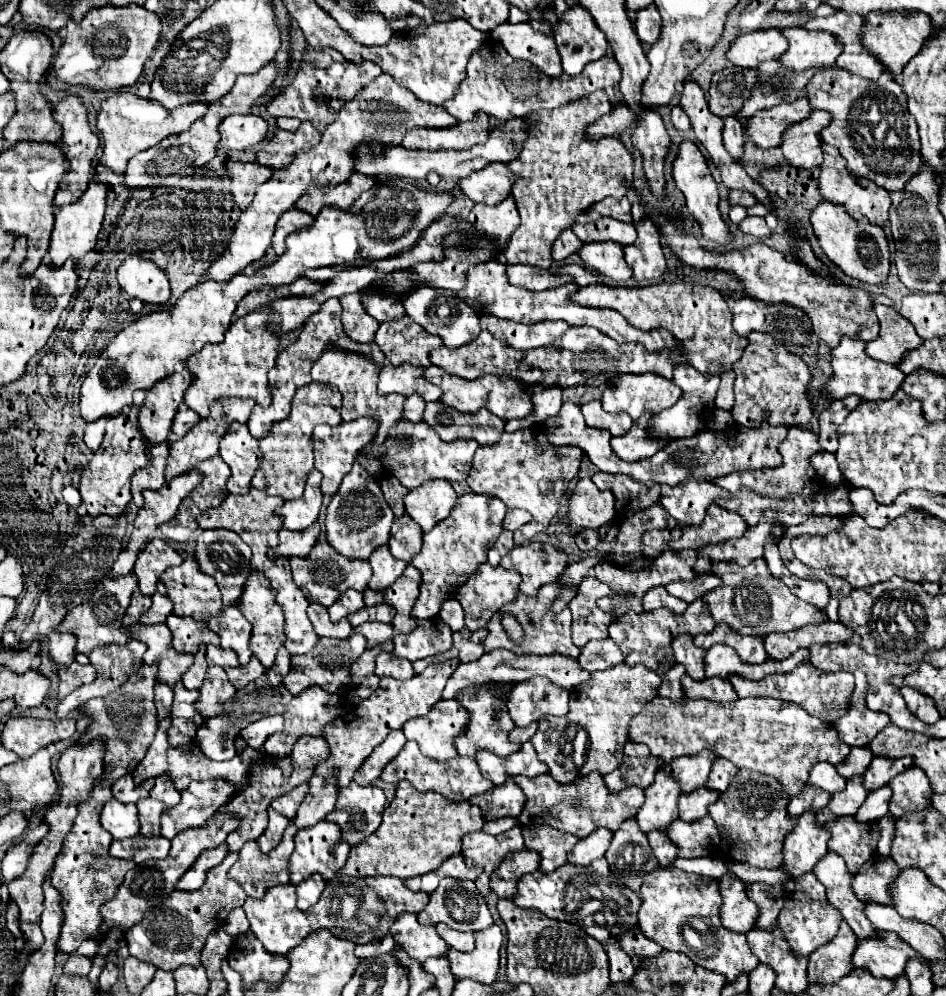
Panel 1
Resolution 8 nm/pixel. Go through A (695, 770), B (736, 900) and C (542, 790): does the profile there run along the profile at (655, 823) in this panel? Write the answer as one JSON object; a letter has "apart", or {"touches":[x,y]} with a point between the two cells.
{"A":{"touches":[673,778]},"B":"apart","C":{"touches":[643,803]}}

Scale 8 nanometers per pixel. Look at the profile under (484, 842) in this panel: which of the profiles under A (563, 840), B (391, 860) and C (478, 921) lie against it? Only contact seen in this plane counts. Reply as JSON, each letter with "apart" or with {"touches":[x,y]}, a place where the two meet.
{"A":{"touches":[522,835]},"B":{"touches":[465,835]},"C":{"touches":[478,890]}}

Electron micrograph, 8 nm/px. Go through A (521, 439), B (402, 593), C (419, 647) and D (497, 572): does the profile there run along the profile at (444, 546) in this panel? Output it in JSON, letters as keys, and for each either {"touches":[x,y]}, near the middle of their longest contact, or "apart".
{"A":{"touches":[492,495]},"B":{"touches":[418,589]},"C":{"touches":[426,618]},"D":{"touches":[469,577]}}

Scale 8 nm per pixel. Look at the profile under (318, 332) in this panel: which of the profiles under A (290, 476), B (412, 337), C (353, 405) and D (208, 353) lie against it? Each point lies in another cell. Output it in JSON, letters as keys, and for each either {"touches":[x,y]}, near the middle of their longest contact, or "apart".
{"A":{"touches":[289,411]},"B":{"touches":[380,350]},"C":{"touches":[344,351]},"D":{"touches":[268,383]}}

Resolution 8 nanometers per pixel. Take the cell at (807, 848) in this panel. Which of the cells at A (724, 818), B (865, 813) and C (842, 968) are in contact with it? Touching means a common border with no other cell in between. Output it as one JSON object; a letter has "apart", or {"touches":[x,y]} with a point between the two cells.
{"A":{"touches":[783,843]},"B":"apart","C":"apart"}

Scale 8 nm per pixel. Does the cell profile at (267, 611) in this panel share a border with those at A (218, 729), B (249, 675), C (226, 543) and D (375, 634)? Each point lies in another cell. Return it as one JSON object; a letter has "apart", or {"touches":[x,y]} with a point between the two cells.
{"A":{"touches":[275,657]},"B":{"touches":[259,661]},"C":{"touches":[244,584]},"D":"apart"}

